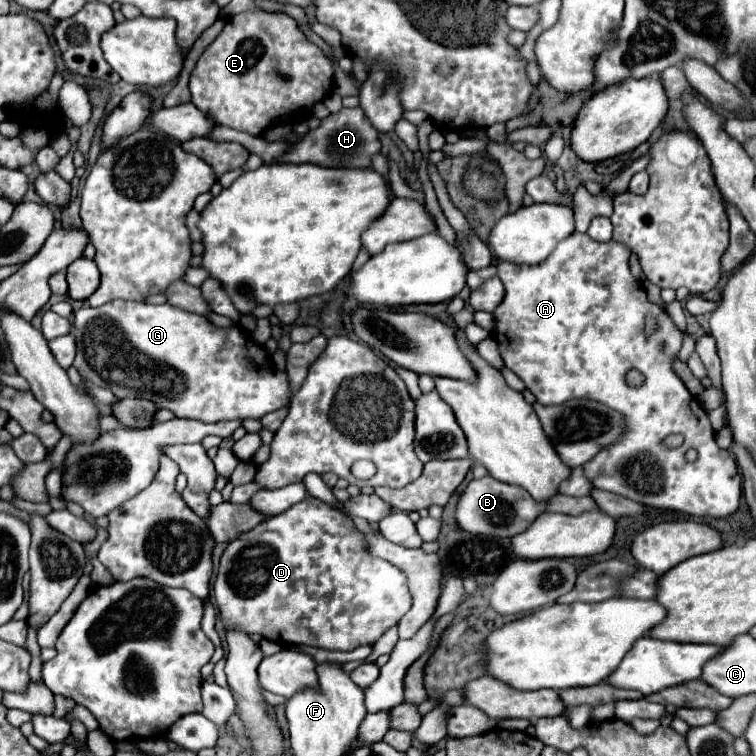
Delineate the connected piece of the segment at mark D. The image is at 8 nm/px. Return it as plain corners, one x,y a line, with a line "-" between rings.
316,497
264,519
252,531
234,539
222,553
214,595
226,629
256,633
282,645
312,645
330,651
374,645
384,631
402,619
412,603
404,573
384,559
370,557
352,521

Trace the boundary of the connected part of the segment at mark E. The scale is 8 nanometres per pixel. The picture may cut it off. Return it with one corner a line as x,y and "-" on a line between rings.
244,11
230,17
222,33
204,49
190,73
192,103
214,123
246,131
250,135
262,135
280,119
308,115
312,105
326,99
334,87
334,63
324,55
324,51
304,37
290,15
268,11

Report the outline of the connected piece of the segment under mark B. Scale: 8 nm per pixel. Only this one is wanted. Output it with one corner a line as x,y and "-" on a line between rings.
486,475
482,479
474,479
466,485
464,493
456,505
456,521
458,527
474,533
474,535
488,535
488,537
514,537
526,531
534,519
546,511
544,503
536,503
524,489
508,483
500,483
494,477

